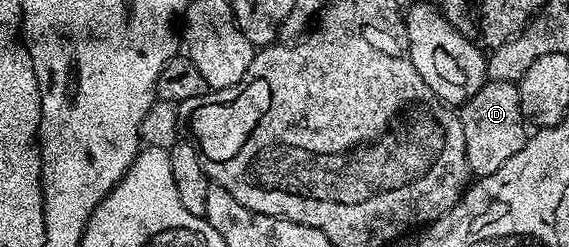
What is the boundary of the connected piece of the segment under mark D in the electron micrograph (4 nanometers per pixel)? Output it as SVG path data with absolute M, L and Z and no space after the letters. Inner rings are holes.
M483 82L482 87L460 107L460 117L464 128L464 152L474 176L491 174L500 168L525 144L528 137L527 123L524 121L519 87L513 82Z

